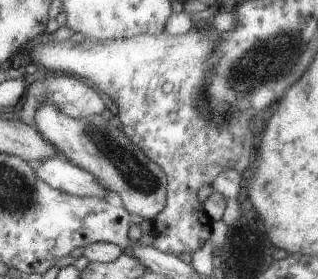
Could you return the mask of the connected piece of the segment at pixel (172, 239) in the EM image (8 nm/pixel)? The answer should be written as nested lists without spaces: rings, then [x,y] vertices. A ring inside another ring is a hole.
[[[193,27],[185,34],[175,36],[163,30],[156,35],[141,33],[122,39],[103,40],[87,37],[78,42],[71,39],[50,41],[48,34],[43,32],[21,45],[18,50],[25,52],[34,64],[41,64],[49,71],[85,78],[97,90],[105,92],[109,98],[115,100],[118,106],[116,120],[122,125],[123,134],[165,173],[166,203],[163,210],[150,220],[153,236],[151,245],[158,251],[172,255],[179,256],[185,252],[190,255],[201,248],[209,238],[211,220],[197,198],[198,188],[201,185],[209,185],[223,169],[233,169],[245,175],[251,168],[254,158],[254,134],[247,128],[247,122],[255,115],[259,115],[259,112],[255,109],[230,109],[219,121],[213,123],[205,121],[204,117],[200,116],[209,110],[209,106],[202,100],[208,81],[206,74],[211,68],[208,58],[212,54],[214,44],[221,38],[223,34]]]

